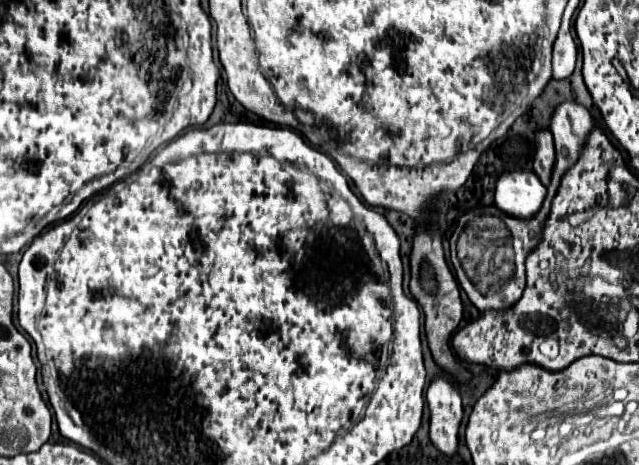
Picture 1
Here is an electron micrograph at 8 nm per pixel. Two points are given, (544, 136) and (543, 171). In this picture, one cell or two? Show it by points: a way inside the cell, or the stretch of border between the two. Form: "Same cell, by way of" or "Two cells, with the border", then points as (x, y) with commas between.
Same cell, by way of (546, 172)

